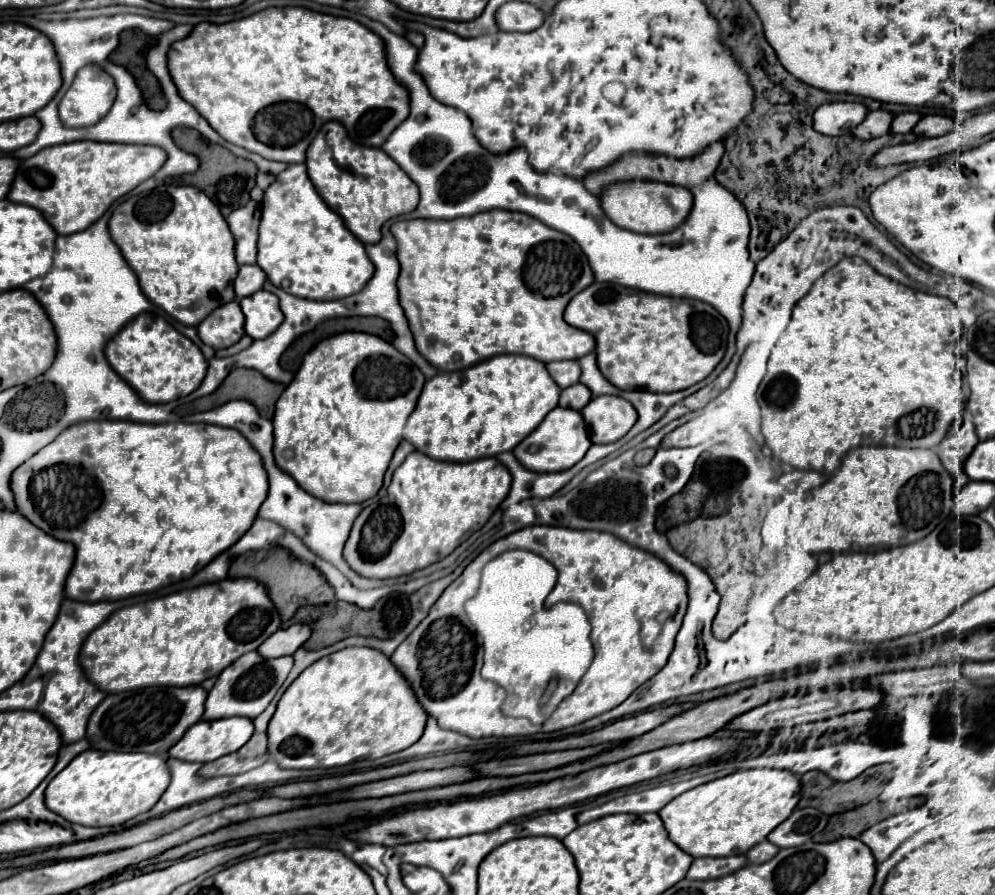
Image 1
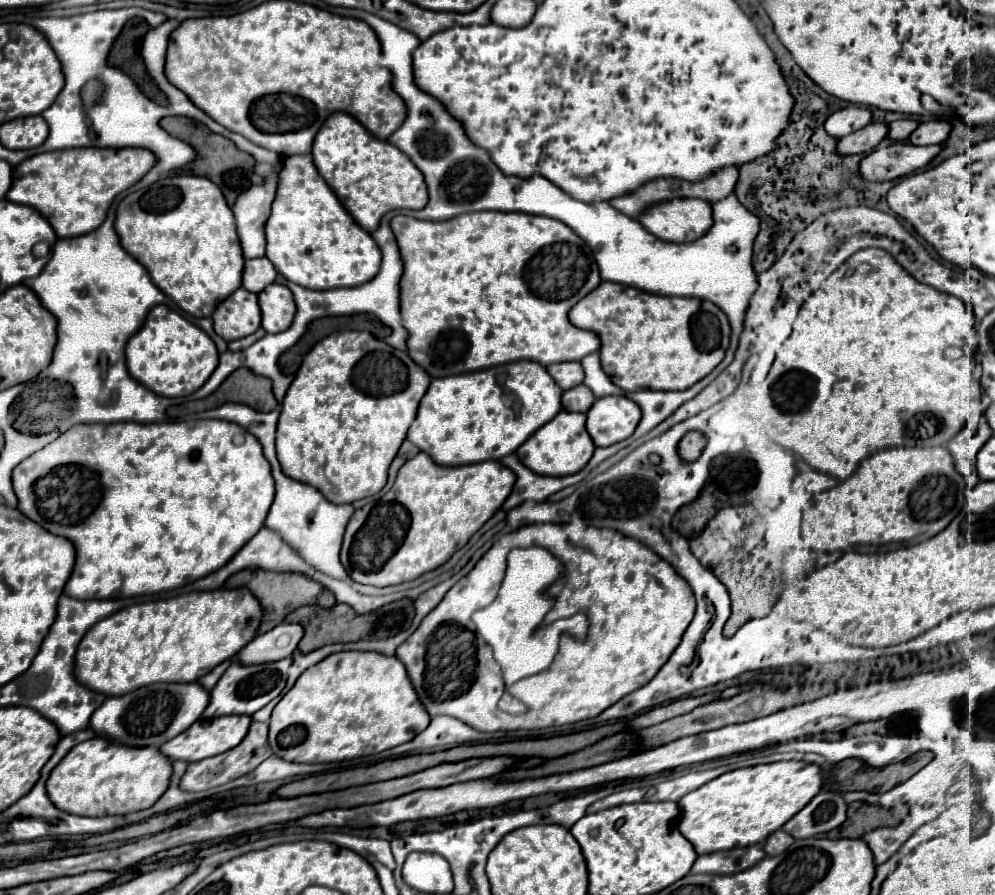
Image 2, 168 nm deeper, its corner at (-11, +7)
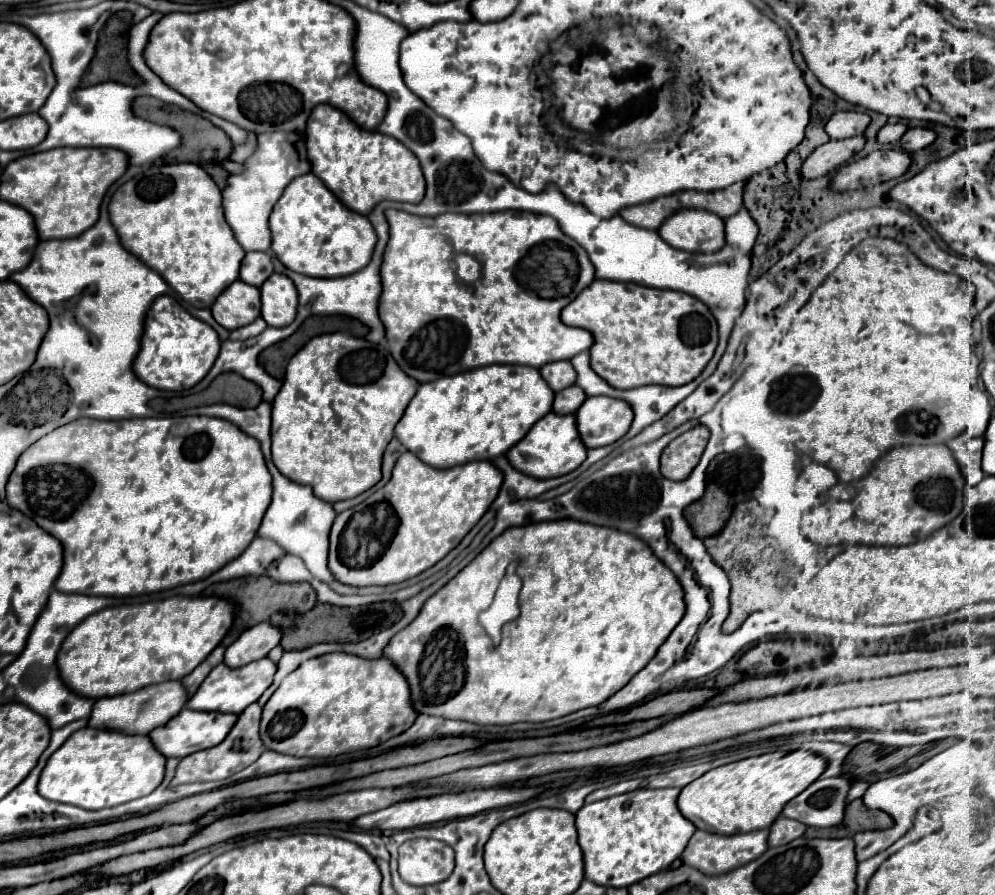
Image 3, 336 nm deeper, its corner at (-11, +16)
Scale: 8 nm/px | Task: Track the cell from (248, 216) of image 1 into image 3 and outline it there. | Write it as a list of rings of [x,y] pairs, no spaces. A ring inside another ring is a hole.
[[[266,132],[258,134],[256,150],[244,162],[244,172],[228,176],[226,188],[222,190],[222,206],[226,222],[230,224],[240,246],[250,250],[268,252],[272,244],[268,216],[282,196],[286,184],[290,184],[296,176],[310,172],[310,164],[306,158],[306,142],[298,132]]]

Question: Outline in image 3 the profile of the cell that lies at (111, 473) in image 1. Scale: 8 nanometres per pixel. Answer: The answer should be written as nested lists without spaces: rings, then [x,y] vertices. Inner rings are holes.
[[[180,416],[180,418],[132,418],[132,420],[76,420],[72,424],[60,426],[48,436],[40,438],[32,448],[28,448],[12,476],[6,484],[6,502],[20,510],[24,516],[34,520],[40,528],[52,534],[64,546],[64,566],[60,576],[54,582],[54,588],[60,592],[80,592],[88,596],[140,596],[140,594],[154,594],[162,590],[172,590],[176,586],[184,586],[196,580],[204,580],[208,574],[220,570],[224,564],[232,562],[248,544],[254,540],[260,520],[270,504],[272,496],[272,478],[266,468],[260,444],[240,432],[234,424],[220,418],[210,416]]]

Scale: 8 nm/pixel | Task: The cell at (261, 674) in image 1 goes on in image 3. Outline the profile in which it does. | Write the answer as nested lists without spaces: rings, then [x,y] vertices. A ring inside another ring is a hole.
[[[268,658],[256,660],[252,664],[246,664],[242,668],[228,668],[226,664],[218,664],[206,680],[200,684],[196,694],[188,700],[190,710],[204,710],[204,712],[230,712],[230,714],[240,714],[246,706],[256,702],[262,692],[272,684],[272,676],[276,672],[276,664],[270,662]]]

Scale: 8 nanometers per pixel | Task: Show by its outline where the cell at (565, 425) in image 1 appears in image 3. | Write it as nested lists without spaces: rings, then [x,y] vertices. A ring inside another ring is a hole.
[[[550,412],[530,428],[524,440],[520,440],[508,450],[506,458],[518,472],[538,480],[546,480],[546,478],[556,478],[576,470],[586,460],[586,448],[584,444],[580,444],[574,416],[558,416]]]

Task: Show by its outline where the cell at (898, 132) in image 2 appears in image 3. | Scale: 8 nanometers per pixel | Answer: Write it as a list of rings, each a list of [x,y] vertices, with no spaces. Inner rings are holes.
[[[898,122],[898,124],[886,124],[880,132],[878,132],[878,142],[880,144],[894,144],[894,142],[898,142],[900,138],[902,138],[902,134],[906,132],[906,126],[902,124],[902,122]]]

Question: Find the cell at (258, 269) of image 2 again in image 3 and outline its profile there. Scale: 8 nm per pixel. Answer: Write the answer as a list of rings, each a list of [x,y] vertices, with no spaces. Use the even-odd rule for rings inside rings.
[[[248,252],[242,260],[242,266],[240,266],[240,280],[260,288],[260,284],[264,284],[264,280],[272,272],[274,270],[272,270],[272,262],[270,262],[268,252]]]

